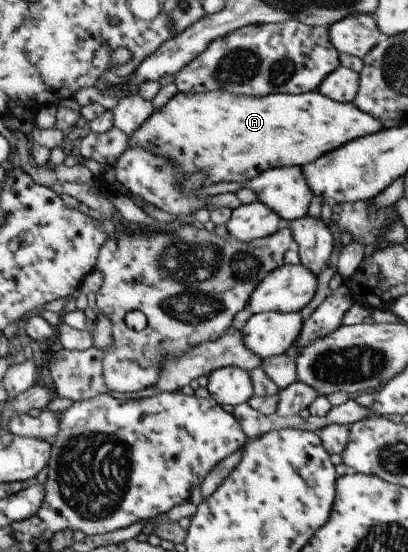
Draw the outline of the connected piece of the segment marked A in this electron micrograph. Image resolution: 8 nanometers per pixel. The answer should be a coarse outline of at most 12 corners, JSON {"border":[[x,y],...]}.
{"border":[[319,91],[180,92],[129,148],[205,184],[303,166],[383,126]]}

